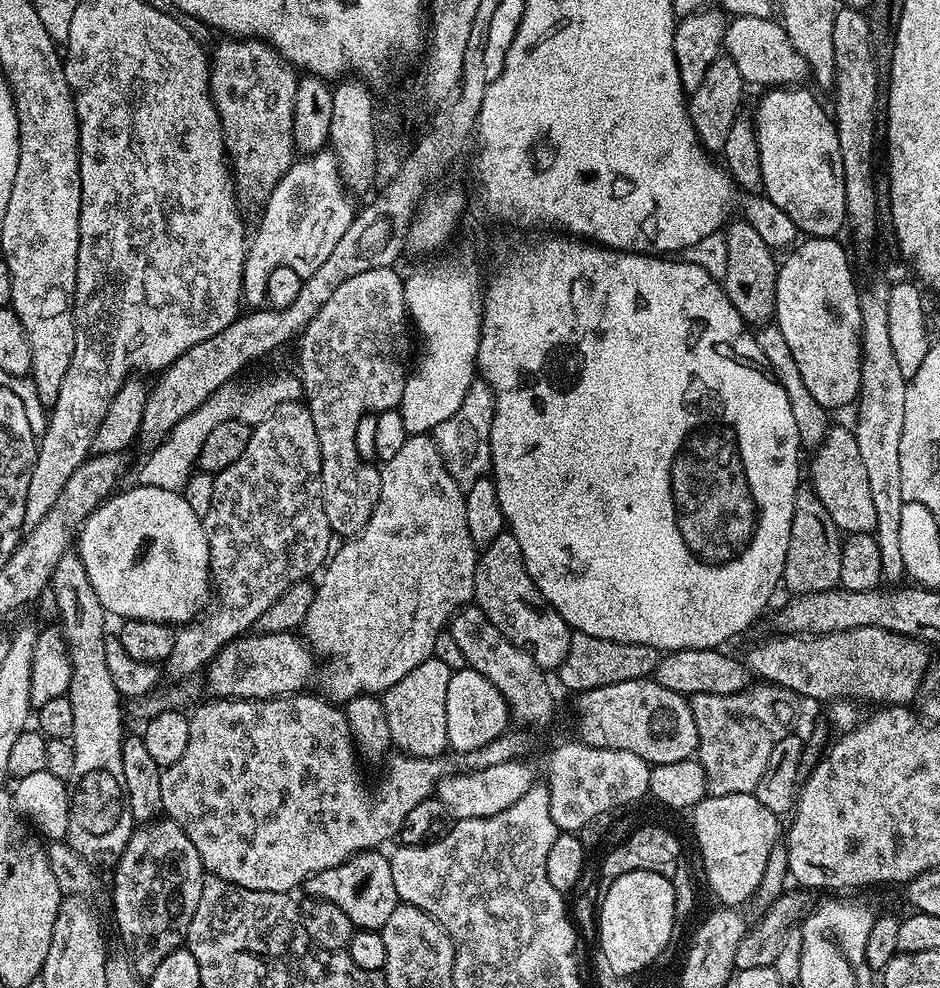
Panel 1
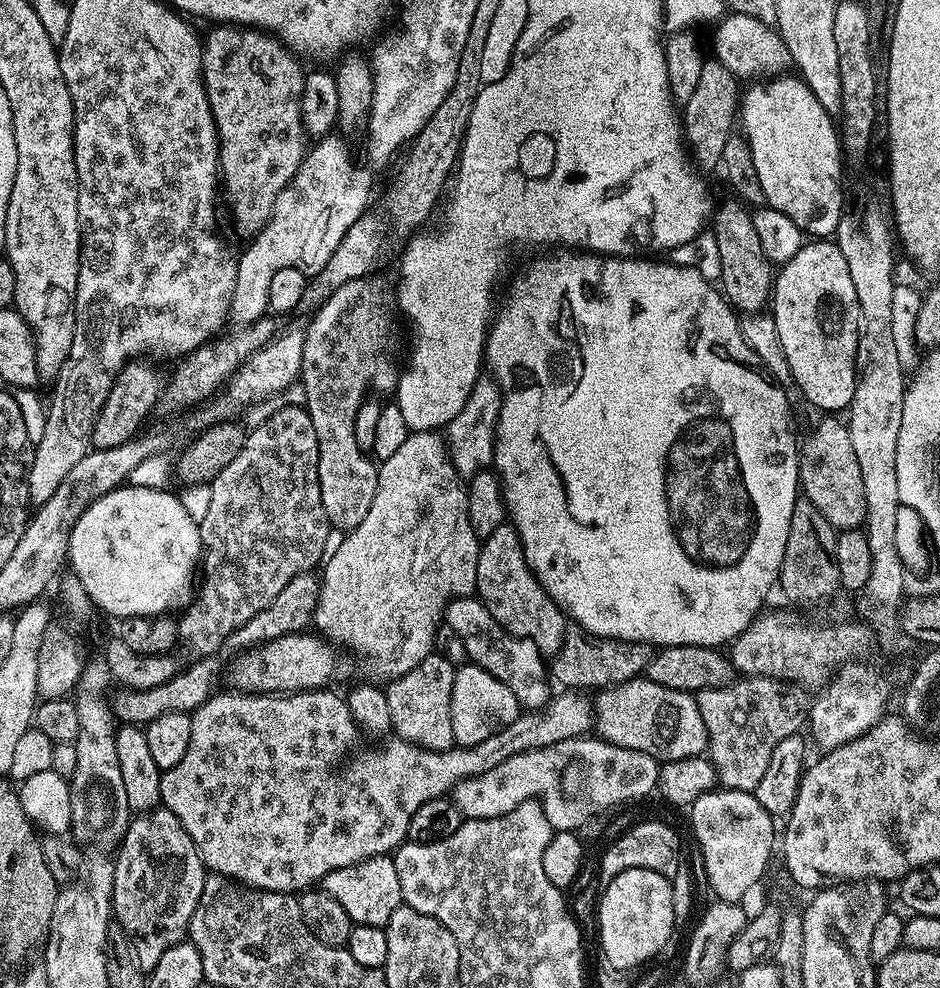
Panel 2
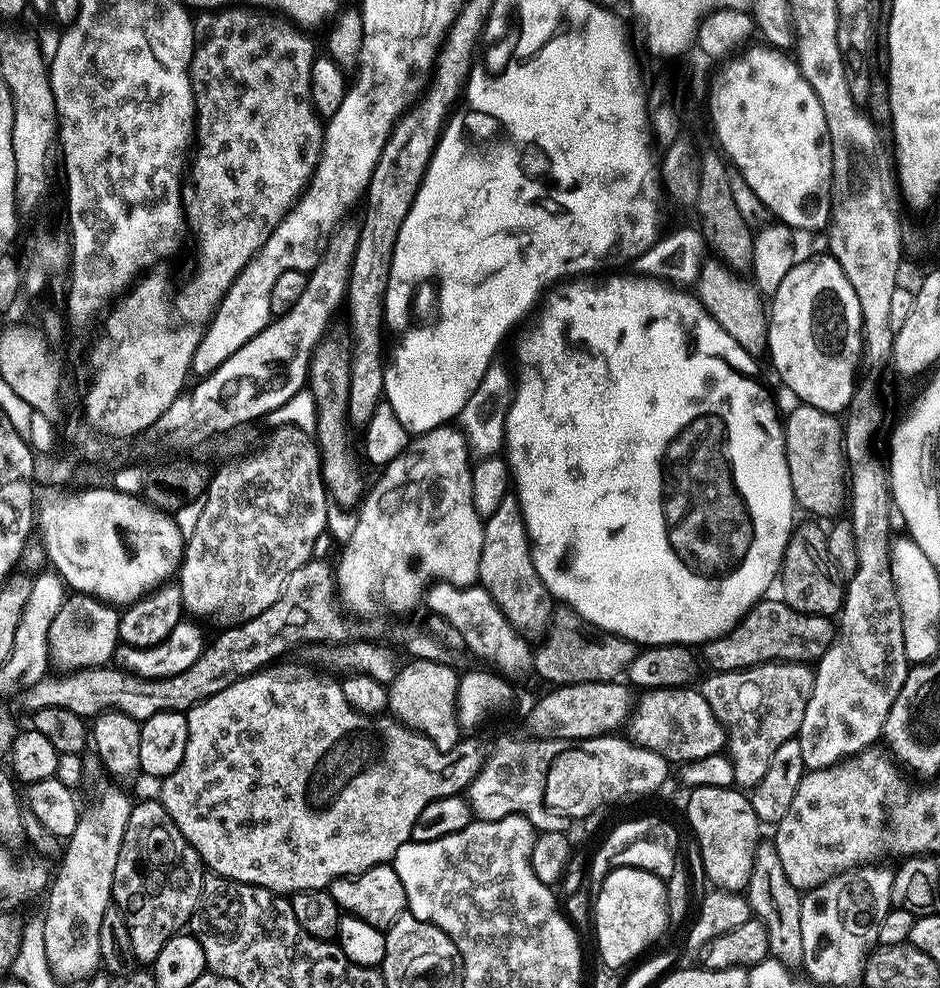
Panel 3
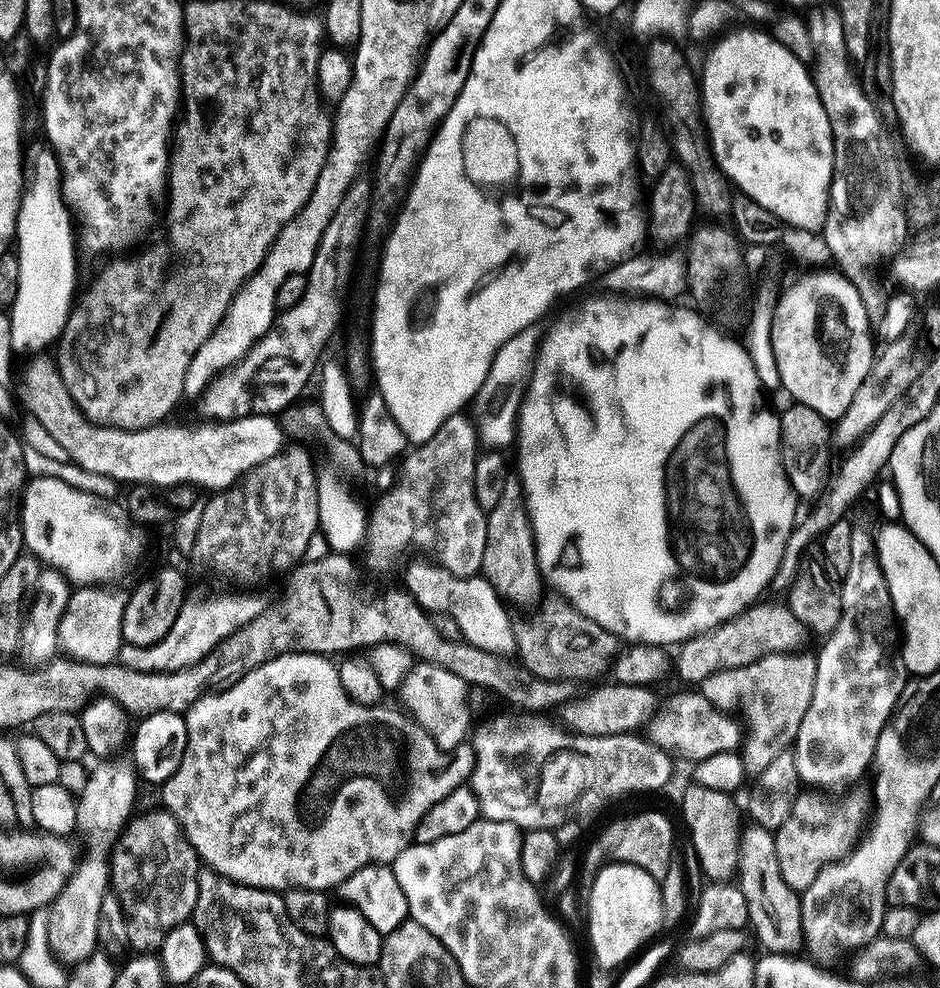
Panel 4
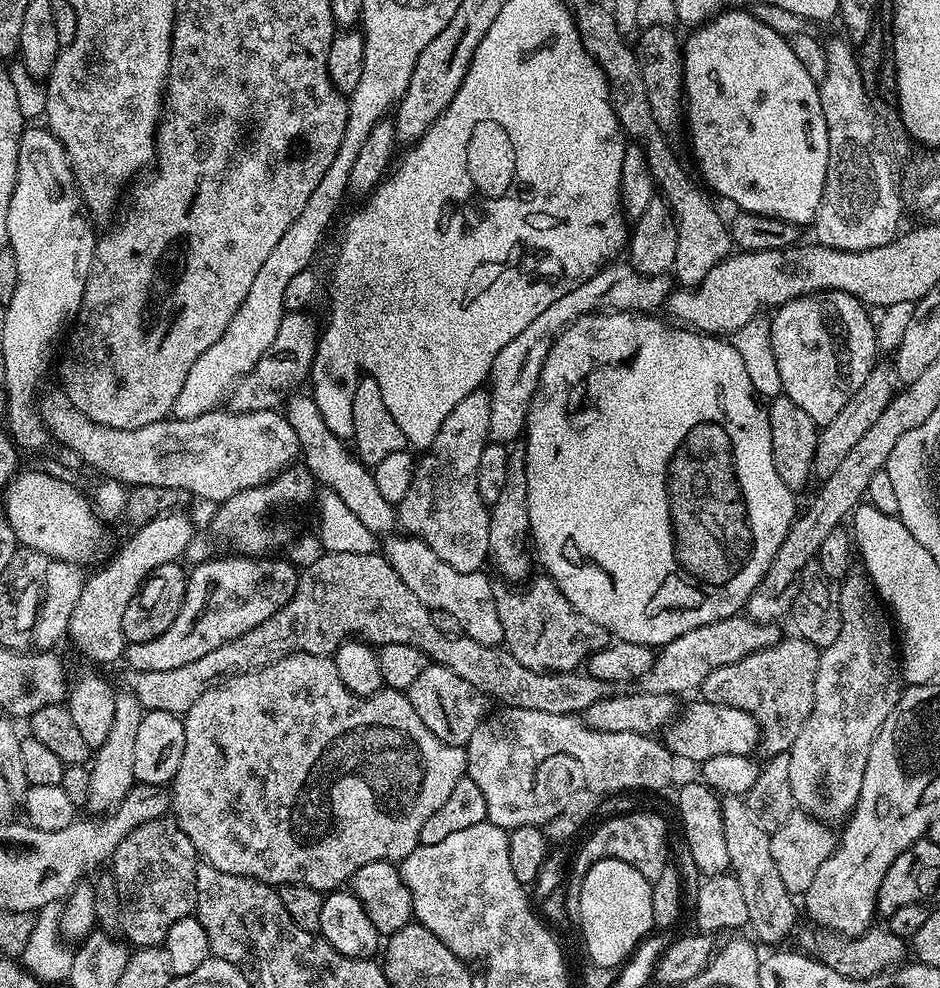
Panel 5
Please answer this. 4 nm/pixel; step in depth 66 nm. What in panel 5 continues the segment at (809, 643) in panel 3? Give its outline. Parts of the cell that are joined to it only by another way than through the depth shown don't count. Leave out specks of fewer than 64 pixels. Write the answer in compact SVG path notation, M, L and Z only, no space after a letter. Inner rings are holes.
M744 614L728 616L725 620L715 620L706 626L698 626L694 630L674 638L656 652L656 661L644 675L643 691L658 694L695 693L699 689L700 683L706 678L706 674L714 674L714 670L718 670L722 666L742 662L742 658L746 658L758 650L774 647L782 639L780 626L776 622L750 620Z

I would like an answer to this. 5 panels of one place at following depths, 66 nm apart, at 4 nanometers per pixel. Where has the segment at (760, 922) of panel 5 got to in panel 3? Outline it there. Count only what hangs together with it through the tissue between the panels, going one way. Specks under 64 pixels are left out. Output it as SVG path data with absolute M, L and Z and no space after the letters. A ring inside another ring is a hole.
M761 842L756 846L756 857L746 889L748 904L752 907L753 917L759 918L766 926L768 954L782 966L796 970L804 963L802 954L802 899L801 889L795 888L782 870L775 843Z

